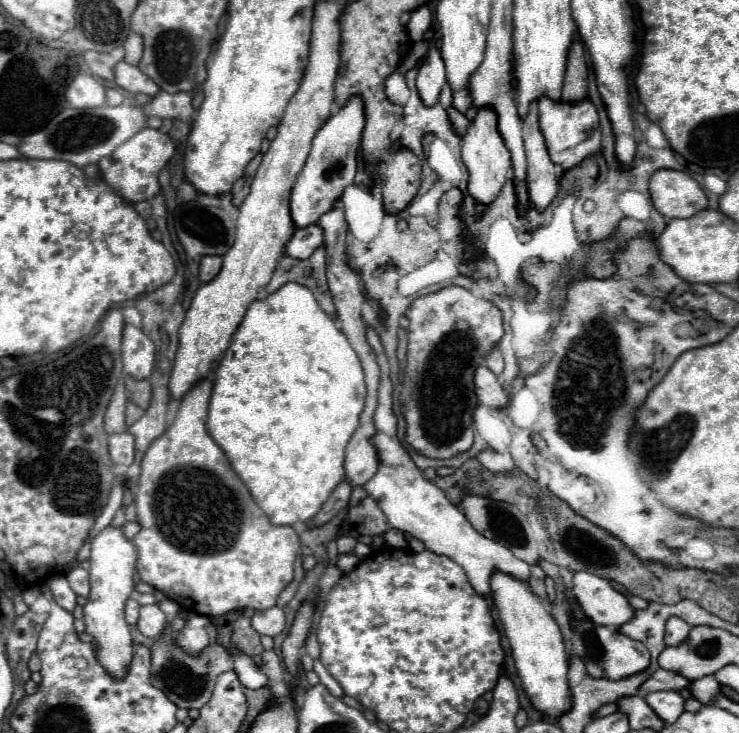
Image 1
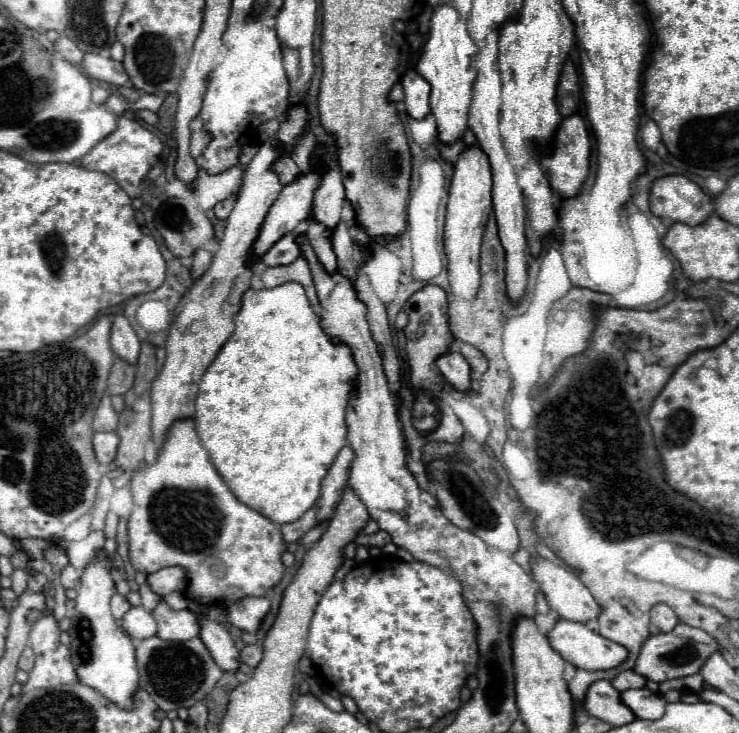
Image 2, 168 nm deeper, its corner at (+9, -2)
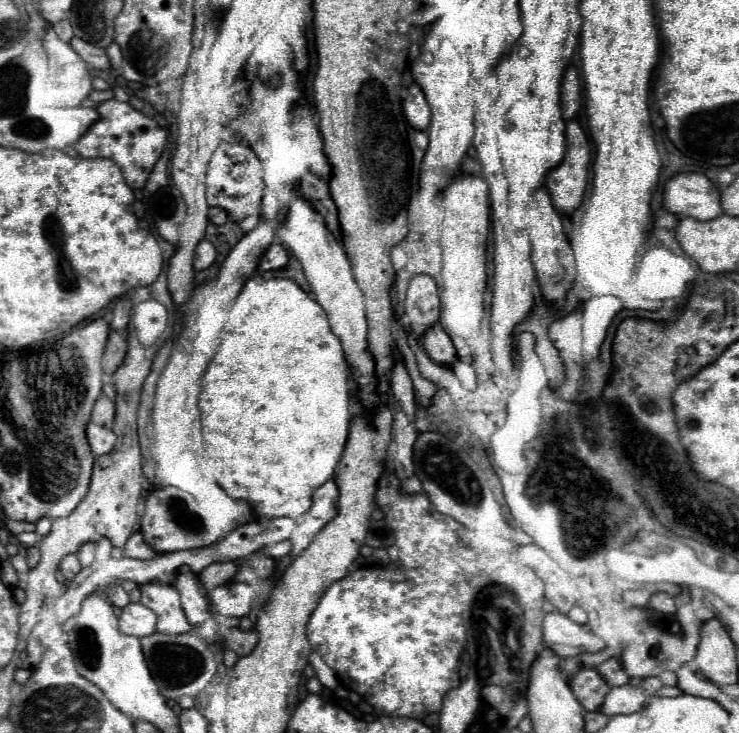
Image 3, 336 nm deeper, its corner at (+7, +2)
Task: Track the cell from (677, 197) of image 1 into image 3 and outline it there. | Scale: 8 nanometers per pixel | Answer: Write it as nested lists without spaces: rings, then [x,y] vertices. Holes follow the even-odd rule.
[[[679,173],[665,185],[663,207],[675,215],[709,221],[721,215],[719,189],[703,173]]]

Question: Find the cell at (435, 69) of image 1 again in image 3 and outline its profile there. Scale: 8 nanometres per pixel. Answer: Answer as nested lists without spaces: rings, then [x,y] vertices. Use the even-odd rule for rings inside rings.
[[[415,83],[409,87],[407,99],[403,101],[403,111],[405,111],[405,117],[411,127],[415,127],[419,131],[427,131],[431,111],[429,111],[429,105],[425,101],[423,91]]]

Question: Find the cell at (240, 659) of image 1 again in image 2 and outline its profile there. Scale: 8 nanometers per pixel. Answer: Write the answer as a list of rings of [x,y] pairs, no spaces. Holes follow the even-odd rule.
[[[209,617],[203,619],[201,623],[201,641],[205,643],[205,647],[211,651],[215,663],[229,673],[235,673],[241,665],[239,661],[239,651],[231,639],[231,635],[227,633],[225,627],[221,627],[219,623],[211,621]]]

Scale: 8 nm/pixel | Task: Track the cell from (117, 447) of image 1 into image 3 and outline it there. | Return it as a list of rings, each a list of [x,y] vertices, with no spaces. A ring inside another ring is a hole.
[[[89,423],[87,425],[87,441],[91,445],[93,455],[107,455],[115,447],[117,437],[115,437],[115,433],[111,429]]]

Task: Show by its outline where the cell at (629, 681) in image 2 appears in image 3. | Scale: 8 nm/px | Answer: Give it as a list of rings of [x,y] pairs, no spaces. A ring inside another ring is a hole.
[[[607,659],[601,665],[597,665],[597,671],[601,673],[601,677],[605,679],[605,683],[609,687],[619,687],[629,683],[629,675],[623,671],[621,663],[617,659]]]

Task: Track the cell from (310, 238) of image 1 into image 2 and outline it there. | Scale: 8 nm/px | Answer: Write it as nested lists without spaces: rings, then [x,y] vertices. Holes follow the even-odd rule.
[[[287,233],[281,237],[265,255],[263,255],[263,265],[267,267],[277,267],[277,265],[289,265],[291,261],[299,259],[303,255],[301,245],[297,241],[299,233]]]

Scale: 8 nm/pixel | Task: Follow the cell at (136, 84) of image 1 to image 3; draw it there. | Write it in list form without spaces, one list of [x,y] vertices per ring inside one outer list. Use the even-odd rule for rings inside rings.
[[[79,37],[71,39],[71,47],[81,55],[83,61],[93,65],[95,69],[109,69],[109,59],[107,59],[105,49],[97,47],[97,45],[91,45],[91,43],[87,43],[87,41],[79,39]]]

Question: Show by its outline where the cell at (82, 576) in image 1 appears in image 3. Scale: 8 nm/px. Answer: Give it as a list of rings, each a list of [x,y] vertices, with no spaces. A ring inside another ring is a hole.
[[[75,553],[65,555],[65,557],[61,559],[59,569],[61,569],[61,573],[63,573],[65,579],[73,579],[73,577],[79,573],[79,569],[81,569],[81,565],[79,565],[79,561],[77,561],[77,555],[75,555]]]

